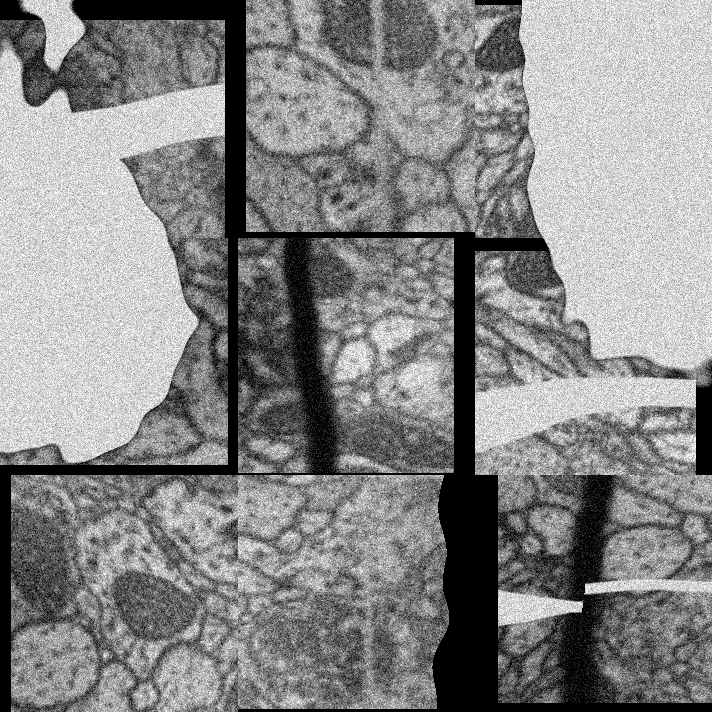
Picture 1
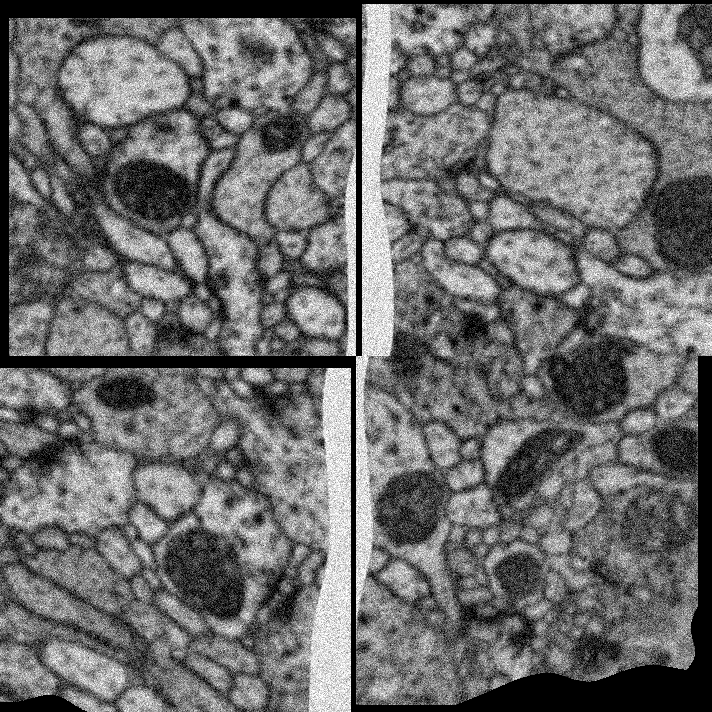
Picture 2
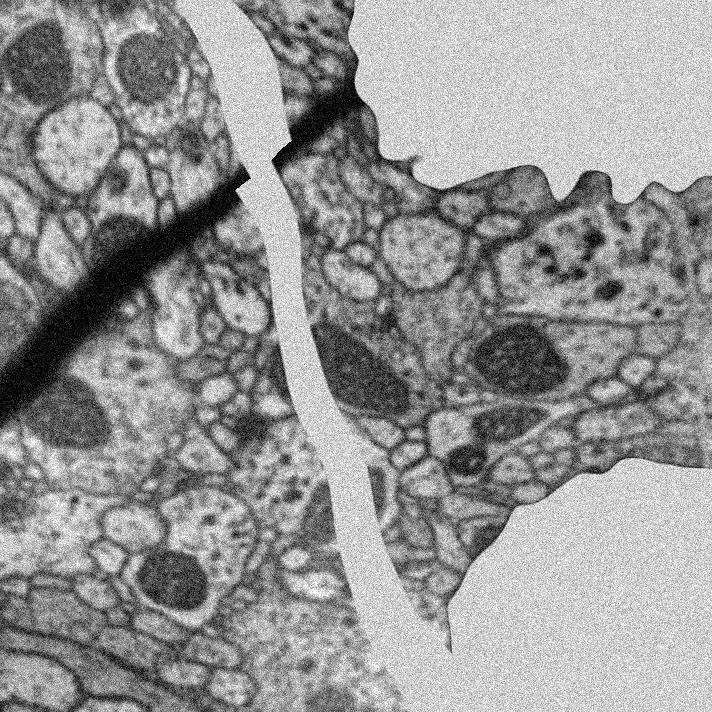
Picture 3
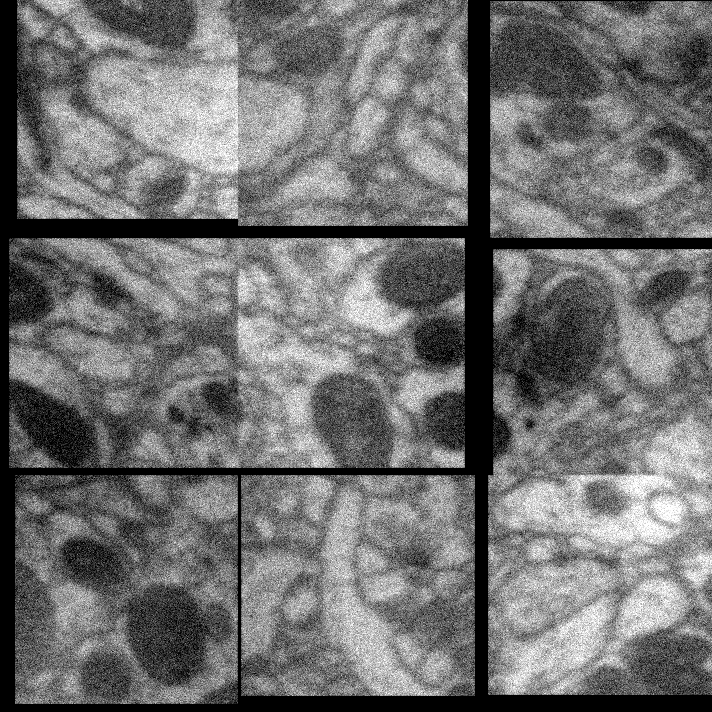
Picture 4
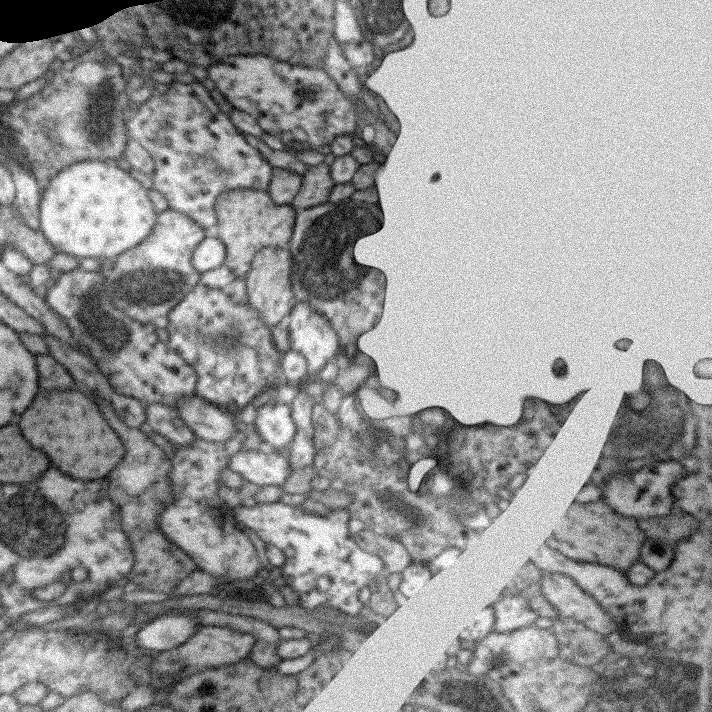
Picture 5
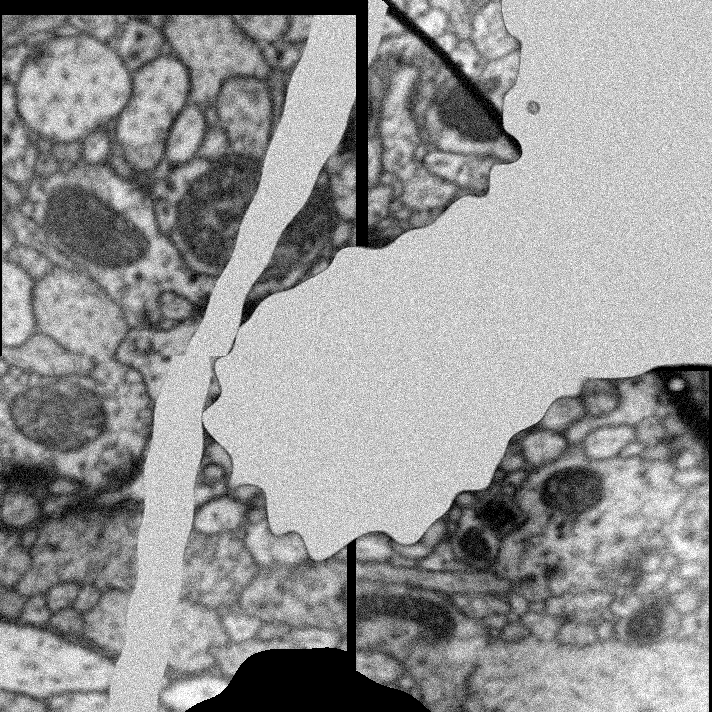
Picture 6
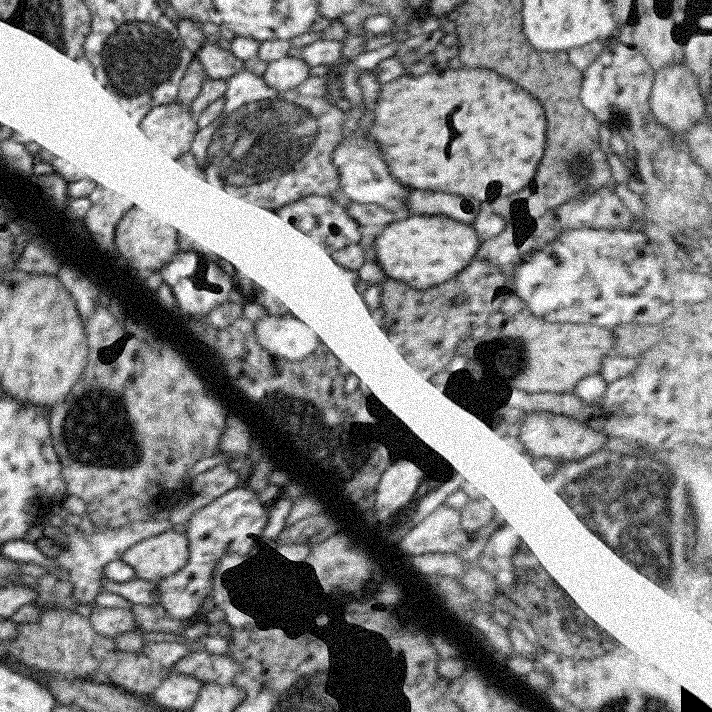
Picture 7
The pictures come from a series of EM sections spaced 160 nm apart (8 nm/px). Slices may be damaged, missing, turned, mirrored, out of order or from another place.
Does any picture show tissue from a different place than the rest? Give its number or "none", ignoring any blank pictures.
4

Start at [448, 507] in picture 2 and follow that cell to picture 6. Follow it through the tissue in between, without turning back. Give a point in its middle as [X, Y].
[541, 447]

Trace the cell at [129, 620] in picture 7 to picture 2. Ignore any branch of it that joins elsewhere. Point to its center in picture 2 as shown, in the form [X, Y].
[114, 548]

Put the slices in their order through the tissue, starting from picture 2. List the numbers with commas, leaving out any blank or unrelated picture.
2, 3, 7, 1, 5, 6

